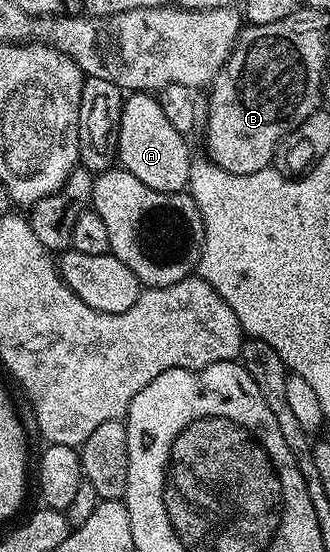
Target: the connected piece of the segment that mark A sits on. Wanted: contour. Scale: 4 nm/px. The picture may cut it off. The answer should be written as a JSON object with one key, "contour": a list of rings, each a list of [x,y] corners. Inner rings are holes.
{"contour":[[[133,92],[123,101],[119,127],[115,131],[115,155],[119,167],[125,168],[138,182],[146,182],[159,192],[183,192],[188,187],[189,169],[194,156],[188,153],[185,133],[170,124],[155,95]]]}

